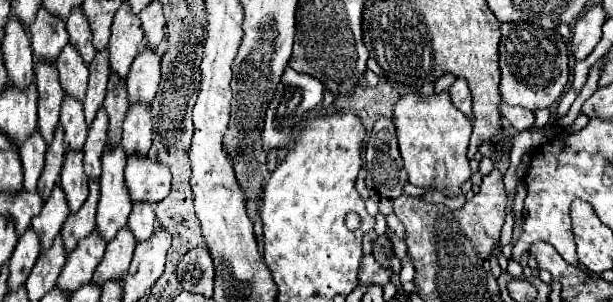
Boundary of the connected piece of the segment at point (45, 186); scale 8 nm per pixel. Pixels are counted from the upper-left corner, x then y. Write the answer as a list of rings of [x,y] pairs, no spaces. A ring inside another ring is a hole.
[[[59,125],[55,129],[55,137],[51,141],[51,145],[47,147],[47,155],[45,155],[45,169],[43,169],[43,175],[39,177],[39,185],[37,185],[37,191],[39,195],[45,199],[49,199],[55,183],[59,181],[59,175],[61,175],[61,167],[63,167],[63,161],[65,161],[65,147],[63,147],[63,127]]]

